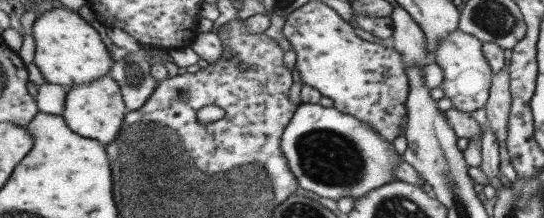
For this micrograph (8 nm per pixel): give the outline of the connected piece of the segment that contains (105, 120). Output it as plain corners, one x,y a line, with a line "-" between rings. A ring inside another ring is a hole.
109,74
94,82
70,86
66,92
66,103
64,112
62,112
64,122
72,131
84,138
97,140
103,145
116,140
126,114
126,105
123,102
120,85

